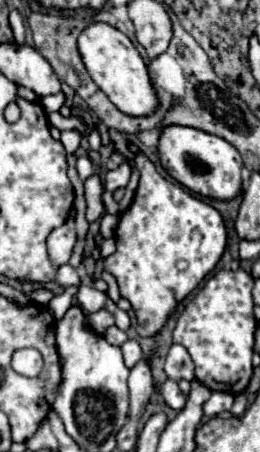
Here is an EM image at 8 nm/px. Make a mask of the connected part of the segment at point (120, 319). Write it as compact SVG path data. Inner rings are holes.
M111 299L107 301L107 307L105 307L107 311L111 311L113 315L115 315L115 325L121 329L121 331L127 331L129 327L131 327L131 321L129 321L129 315L125 313L125 311L121 311Z

